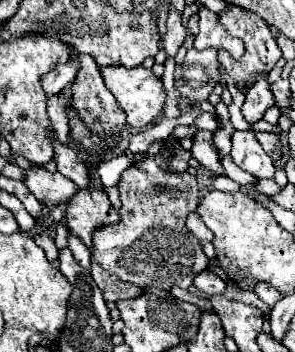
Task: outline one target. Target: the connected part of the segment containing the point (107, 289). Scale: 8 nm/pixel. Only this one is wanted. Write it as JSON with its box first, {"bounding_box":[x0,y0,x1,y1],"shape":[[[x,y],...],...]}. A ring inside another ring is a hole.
{"bounding_box":[90,263,142,301],"shape":[[[92,263],[90,271],[92,271],[92,277],[94,277],[96,285],[102,289],[102,295],[104,295],[106,301],[118,301],[118,299],[126,299],[126,297],[138,297],[142,293],[142,287],[120,281],[116,275],[110,275],[108,271],[104,271],[98,263]]]}

